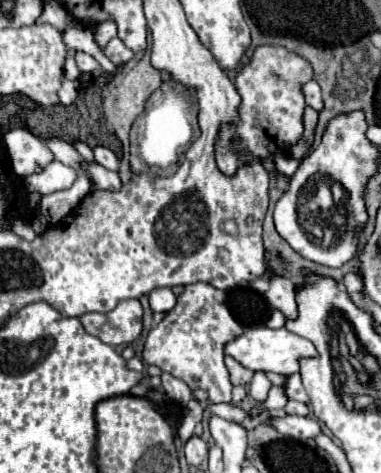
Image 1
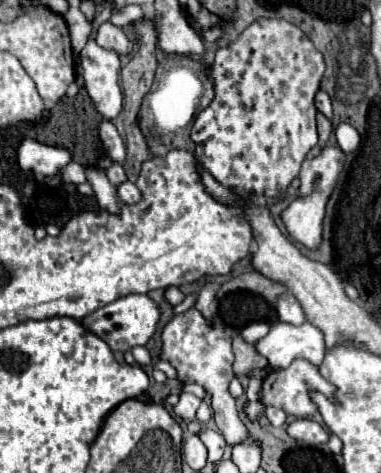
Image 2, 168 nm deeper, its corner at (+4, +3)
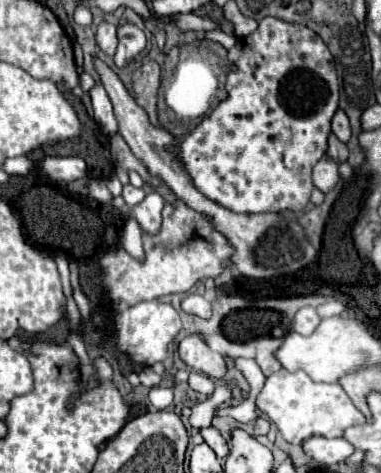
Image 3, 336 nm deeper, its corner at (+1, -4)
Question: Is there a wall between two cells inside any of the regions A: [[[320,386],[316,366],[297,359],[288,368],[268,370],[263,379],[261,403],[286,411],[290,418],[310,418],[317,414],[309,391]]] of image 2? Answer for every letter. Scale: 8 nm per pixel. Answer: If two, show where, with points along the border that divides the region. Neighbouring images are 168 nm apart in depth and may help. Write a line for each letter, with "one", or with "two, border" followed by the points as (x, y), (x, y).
A: one

